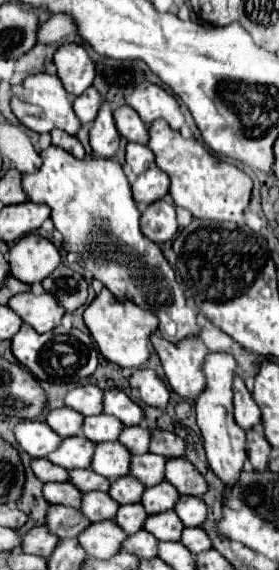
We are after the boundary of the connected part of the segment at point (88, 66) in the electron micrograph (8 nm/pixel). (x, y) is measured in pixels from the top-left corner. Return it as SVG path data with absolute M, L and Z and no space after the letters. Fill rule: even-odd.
M66 43L54 53L56 75L70 95L82 95L94 81L96 69L86 49L76 43Z

